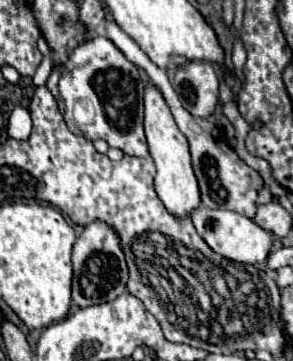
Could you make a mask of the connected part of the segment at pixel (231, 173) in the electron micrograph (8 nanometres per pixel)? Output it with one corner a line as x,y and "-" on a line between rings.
107,21
107,27
105,27
105,35
123,51
123,55
135,63
137,67
141,67
149,81
153,85
159,87
159,91
163,93
175,121
177,121
177,127
181,129
181,133
187,137
189,141
189,147
191,147
191,159
193,159
193,171
195,171
195,177
199,181
199,191
201,191
201,203
211,207
211,209
229,209
229,211
235,211
235,213
241,213
249,219
253,219
255,211
257,211
257,193
259,189
263,187
263,179
257,171
253,171
249,165
245,165
239,155
229,147
229,143
225,139
221,139
221,129
213,123
209,123
207,119
201,119
201,117
195,117
195,115
189,115
189,111
185,111
181,107
181,101
177,99
177,93
173,91
169,79
167,79
167,73
163,69
159,69
143,51
141,47
129,37
125,35
115,21

